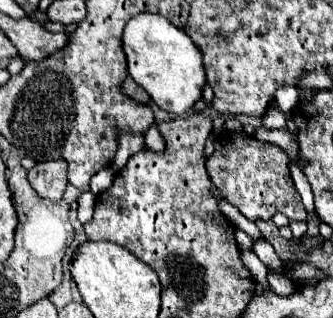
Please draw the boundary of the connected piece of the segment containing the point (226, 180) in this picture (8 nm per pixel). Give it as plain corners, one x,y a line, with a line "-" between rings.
223,132
215,138
215,152
207,160
207,172
221,194
249,220
271,220
277,212
289,220
307,220
287,162
287,152
277,144
259,142
243,132

